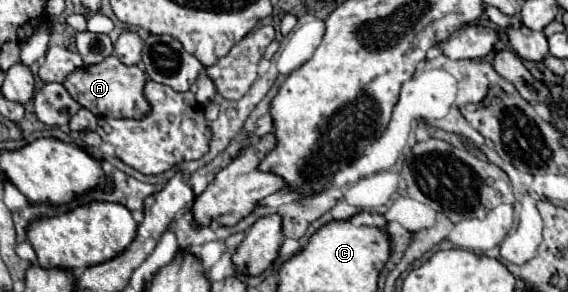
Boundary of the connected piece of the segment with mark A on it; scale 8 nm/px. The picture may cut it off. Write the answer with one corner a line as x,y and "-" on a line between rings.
115,54
107,56
103,62
89,68
75,70
67,80
65,88
83,108
89,108
95,116
113,116
113,118
133,118
139,120
151,112
151,104
143,96
147,74
139,66
125,66

